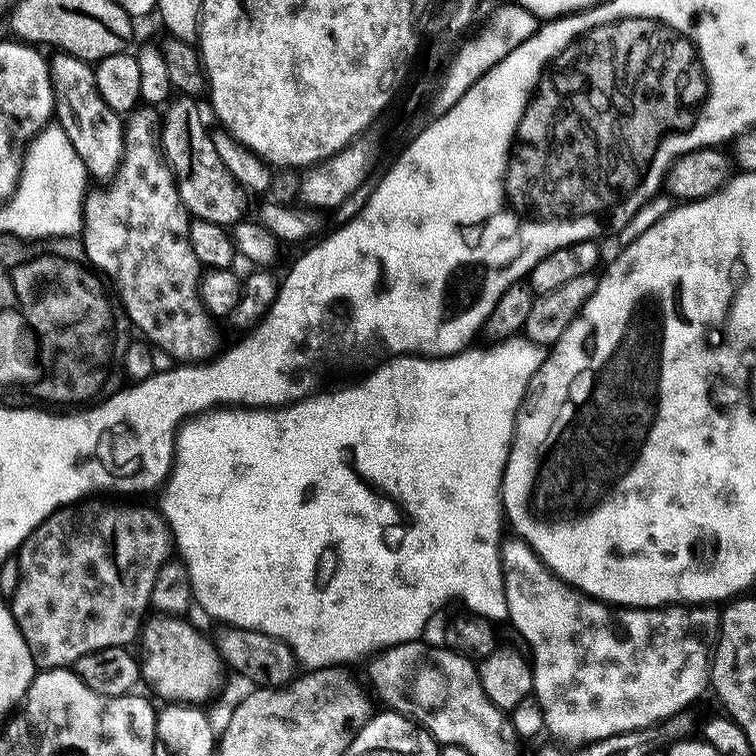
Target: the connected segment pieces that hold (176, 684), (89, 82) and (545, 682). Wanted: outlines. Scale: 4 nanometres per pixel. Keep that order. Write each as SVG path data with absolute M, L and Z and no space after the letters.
M152 614L145 619L138 637L138 645L140 644L139 655L142 657L140 660L140 675L142 677L143 683L146 685L149 684L158 695L161 696L161 701L164 702L179 702L181 704L194 704L197 706L203 705L205 702L203 700L208 700L216 691L220 688L220 683L224 680L224 672L226 673L225 665L222 663L220 654L215 643L212 644L195 628L192 624L187 624L187 619L181 618L179 616L169 616L167 614Z
M56 52L50 60L52 84L56 88L55 119L62 130L66 130L66 138L74 142L74 150L78 150L78 158L82 158L88 167L89 177L104 180L115 177L119 173L124 158L124 129L121 113L110 110L98 94L96 73L93 65L86 60L79 60L65 52Z
M519 538L512 539L513 541L508 544L505 543L503 547L500 549L500 563L504 565L504 589L506 590L506 606L508 607L508 620L510 624L513 624L514 627L520 631L520 636L525 640L526 643L532 647L532 656L530 655L530 663L532 665L532 686L534 689L534 695L536 700L542 706L542 710L544 711L544 727L550 733L553 732L554 735L557 736L560 740L573 740L576 743L576 746L583 746L594 740L605 740L606 738L610 738L611 736L621 736L622 734L626 734L627 732L640 732L643 728L655 728L664 723L665 720L673 719L677 714L675 712L680 712L683 710L687 704L692 704L696 699L699 698L700 695L703 694L704 688L709 687L710 684L710 648L709 645L704 645L702 641L699 640L698 637L704 632L704 624L713 623L714 620L714 612L711 607L708 606L665 606L663 608L622 608L619 606L609 606L599 600L593 600L579 592L576 589L570 587L570 585L565 584L564 581L559 580L552 573L552 571L546 567L542 561L536 556L536 551L529 546L529 544L525 544L523 540Z

